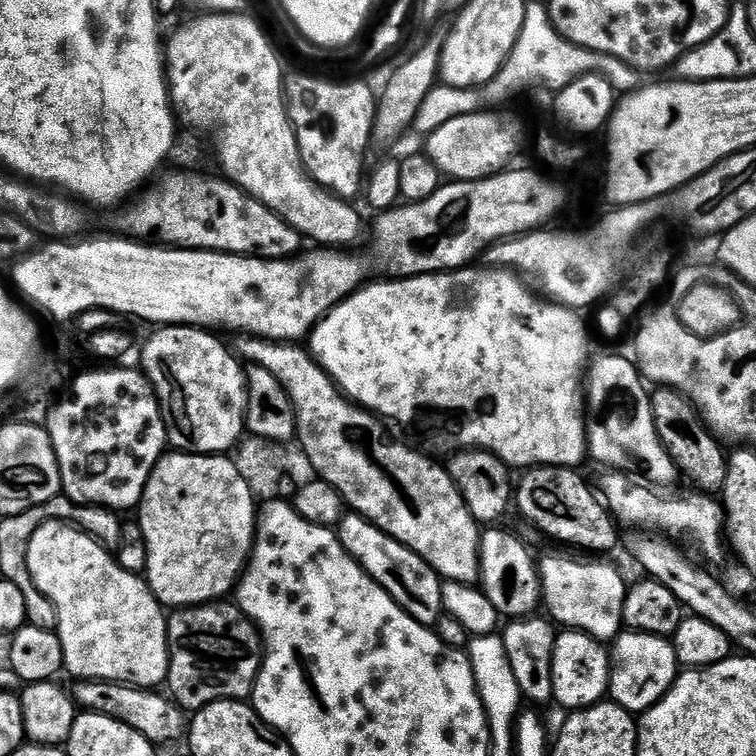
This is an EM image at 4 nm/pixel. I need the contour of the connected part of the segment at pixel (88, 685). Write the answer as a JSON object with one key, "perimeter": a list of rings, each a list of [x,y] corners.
{"perimeter":[[[110,680],[80,682],[75,686],[75,699],[85,709],[102,712],[126,722],[157,746],[172,744],[175,740],[180,740],[183,736],[185,739],[189,735],[189,713],[171,695],[163,696],[160,690],[137,688],[131,684],[114,684]]]}

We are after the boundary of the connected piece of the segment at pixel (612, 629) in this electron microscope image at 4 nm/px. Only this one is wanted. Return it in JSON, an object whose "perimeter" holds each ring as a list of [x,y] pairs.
{"perimeter":[[[548,552],[539,557],[538,571],[540,573],[540,587],[542,589],[543,607],[548,607],[547,615],[557,625],[568,630],[586,632],[595,636],[601,642],[615,641],[624,628],[624,603],[629,585],[624,584],[624,576],[612,564],[607,564],[604,558],[588,558],[592,560],[575,560],[564,552]]]}

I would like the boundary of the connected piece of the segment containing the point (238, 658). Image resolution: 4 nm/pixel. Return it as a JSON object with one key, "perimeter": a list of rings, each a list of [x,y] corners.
{"perimeter":[[[213,602],[211,604],[201,604],[194,608],[182,608],[171,613],[168,621],[168,638],[172,649],[172,667],[168,669],[167,687],[172,687],[171,693],[185,709],[202,710],[207,704],[212,704],[216,700],[244,700],[251,697],[256,689],[256,679],[260,677],[260,666],[264,663],[264,642],[262,633],[252,619],[232,602]]]}

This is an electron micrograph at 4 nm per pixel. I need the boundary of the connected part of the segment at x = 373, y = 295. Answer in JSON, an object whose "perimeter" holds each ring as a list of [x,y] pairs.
{"perimeter":[[[465,266],[450,272],[432,272],[428,276],[405,276],[395,278],[396,280],[384,280],[381,284],[365,283],[338,306],[331,308],[312,329],[312,359],[331,376],[347,399],[359,404],[361,408],[367,408],[385,421],[397,420],[402,427],[409,428],[424,443],[423,451],[433,457],[448,458],[465,450],[479,450],[492,453],[512,470],[527,470],[545,464],[558,464],[562,468],[580,466],[584,456],[586,460],[589,455],[588,424],[584,420],[584,410],[586,411],[586,365],[590,355],[588,356],[588,328],[580,317],[583,315],[577,309],[565,308],[563,304],[549,302],[544,298],[536,300],[537,293],[529,290],[525,281],[511,270],[491,266],[476,267]]]}

